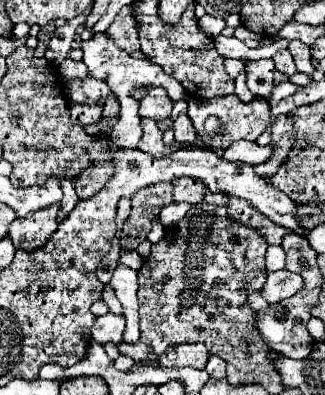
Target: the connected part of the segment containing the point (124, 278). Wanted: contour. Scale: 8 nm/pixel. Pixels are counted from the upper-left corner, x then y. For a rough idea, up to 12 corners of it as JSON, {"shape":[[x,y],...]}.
{"shape":[[120,264],[110,286],[124,308],[124,340],[138,342],[138,274]]}

